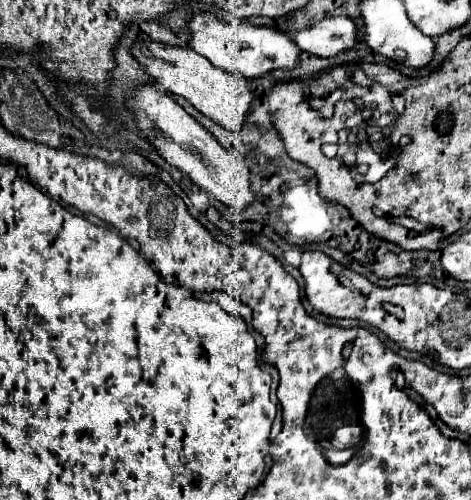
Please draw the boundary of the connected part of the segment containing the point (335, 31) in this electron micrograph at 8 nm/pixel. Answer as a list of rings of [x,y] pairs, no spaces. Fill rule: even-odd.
[[[330,16],[312,28],[290,32],[290,38],[312,56],[336,58],[356,46],[356,34],[358,26],[350,16]]]

